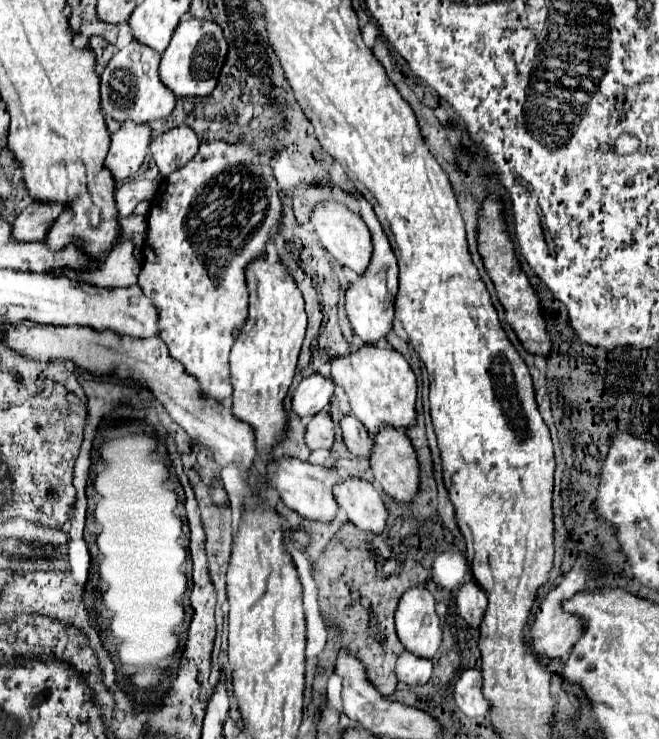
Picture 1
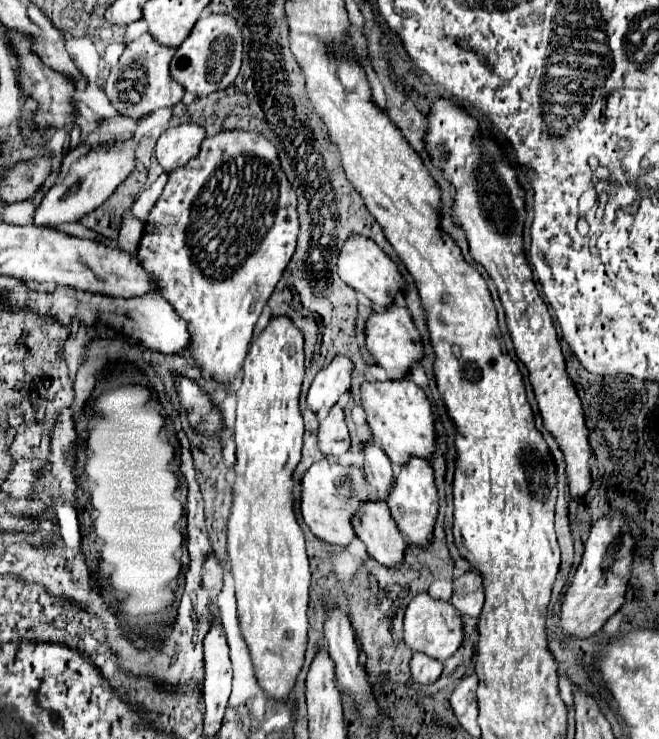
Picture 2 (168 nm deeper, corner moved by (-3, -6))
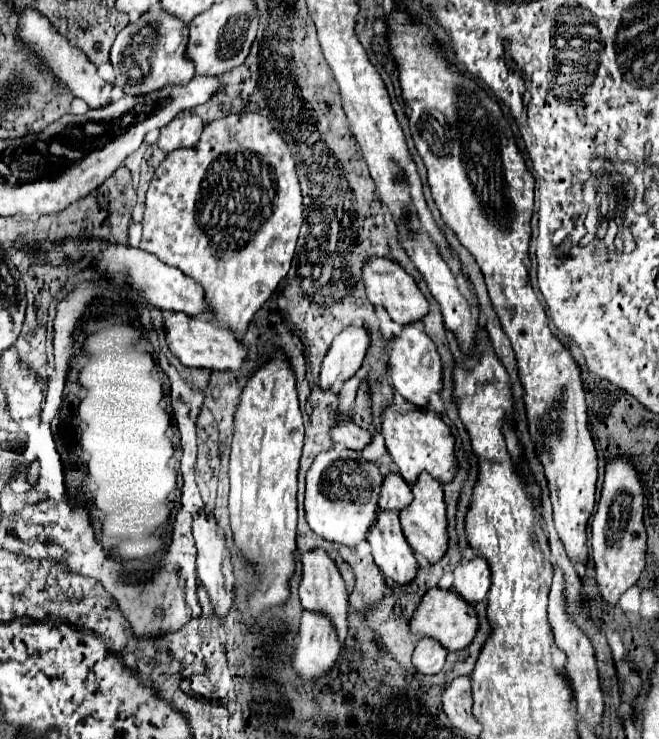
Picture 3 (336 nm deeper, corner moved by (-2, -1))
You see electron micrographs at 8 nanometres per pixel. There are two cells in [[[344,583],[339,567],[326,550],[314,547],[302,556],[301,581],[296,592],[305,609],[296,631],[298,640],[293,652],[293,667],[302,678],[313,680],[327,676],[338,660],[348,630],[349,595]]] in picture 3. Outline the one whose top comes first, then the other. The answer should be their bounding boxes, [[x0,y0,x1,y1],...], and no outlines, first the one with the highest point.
[[296,547,349,645],[293,609,342,678]]

